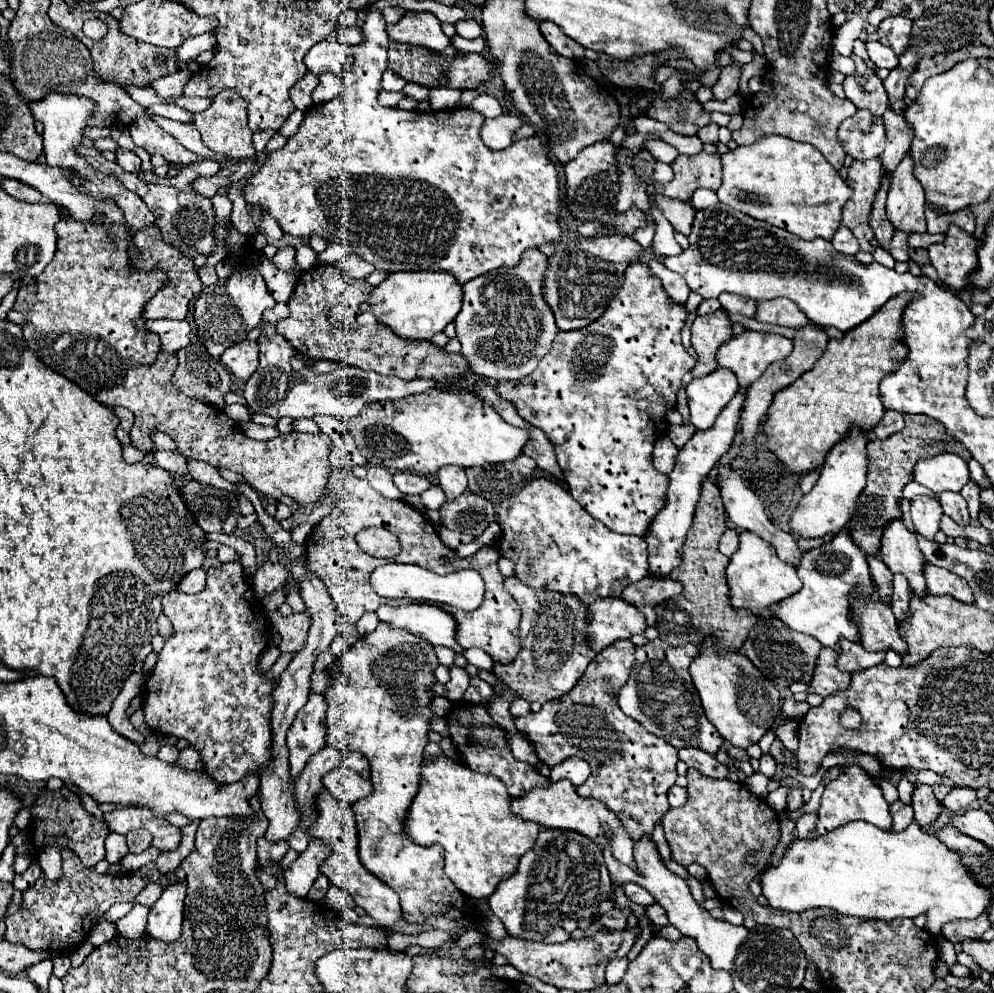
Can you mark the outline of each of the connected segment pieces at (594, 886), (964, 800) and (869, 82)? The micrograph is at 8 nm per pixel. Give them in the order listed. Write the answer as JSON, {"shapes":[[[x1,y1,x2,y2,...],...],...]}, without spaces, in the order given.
{"shapes":[[[542,829,532,851,528,851,516,871,504,877,496,891,488,897,492,913,504,923,506,931,514,937,524,937,528,941,542,941,550,931,560,927,564,921,580,921,598,913,600,903,610,895,610,875,604,865,604,855,600,845,582,833,572,833,568,829]],[[954,787,942,805,950,811,964,811,972,801,976,801,976,789,970,787]],[[854,57,854,61,856,61,854,75,848,75,842,83,846,97,858,109,868,109,874,115,884,115,884,109,888,107,888,93,884,89,882,79,876,75,874,69,866,65,864,59]]]}

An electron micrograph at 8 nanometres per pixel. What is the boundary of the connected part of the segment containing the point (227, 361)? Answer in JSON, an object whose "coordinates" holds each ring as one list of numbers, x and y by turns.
{"coordinates":[[240,341,228,347,220,361,240,379,250,379,258,367,258,345,252,341]]}

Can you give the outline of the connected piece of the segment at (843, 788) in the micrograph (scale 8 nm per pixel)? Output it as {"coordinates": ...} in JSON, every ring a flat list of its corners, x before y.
{"coordinates":[[858,763,846,765,842,769,842,773,834,781,830,781,830,785,824,789,818,817,820,819,816,823,816,831,820,835,824,835,824,833,828,833,844,823,858,821,858,819,866,819,868,823,876,825,878,829,886,829,886,831,890,831,890,825,892,825,890,809,888,809,888,803,882,795,882,789,874,781,874,777,870,773,866,773]]}

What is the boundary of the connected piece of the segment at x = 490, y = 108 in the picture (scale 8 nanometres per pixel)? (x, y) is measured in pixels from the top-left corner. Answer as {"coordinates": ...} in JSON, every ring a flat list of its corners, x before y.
{"coordinates":[[488,93,478,95,478,97,472,101,470,107,472,107,474,111,482,113,484,117,498,117,498,115,504,113,504,111,502,111,502,105,498,103,498,99,494,99,494,97,488,95]]}

